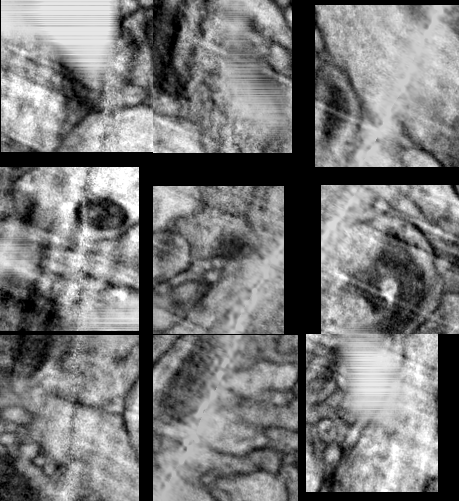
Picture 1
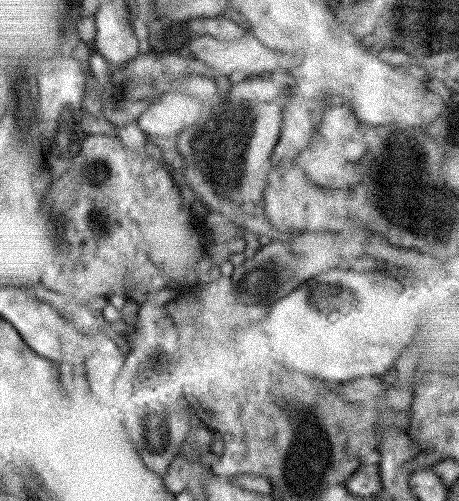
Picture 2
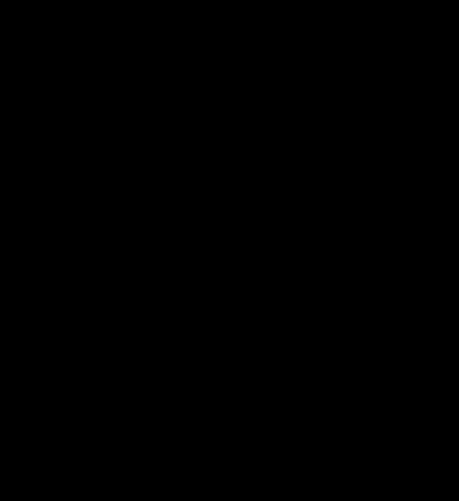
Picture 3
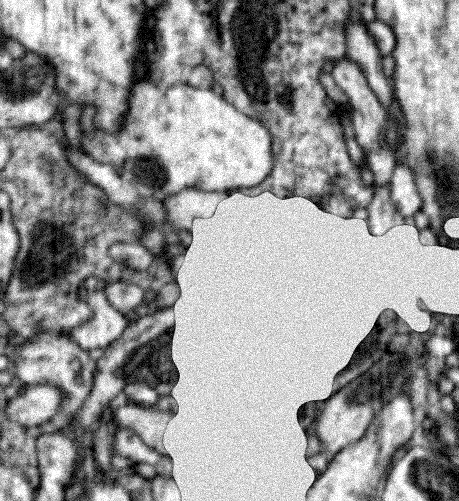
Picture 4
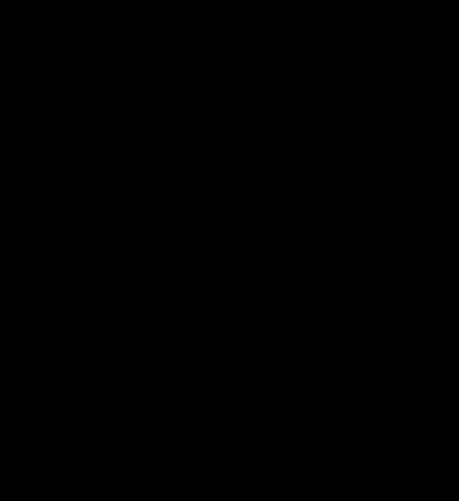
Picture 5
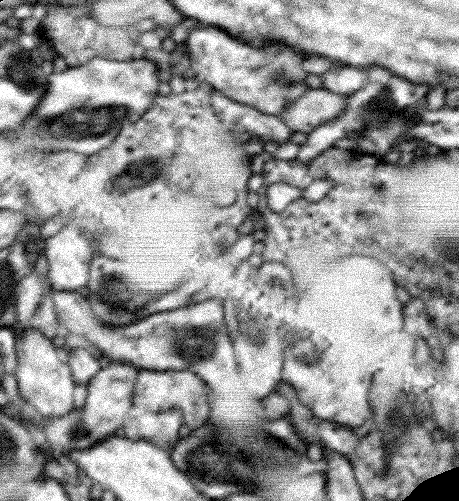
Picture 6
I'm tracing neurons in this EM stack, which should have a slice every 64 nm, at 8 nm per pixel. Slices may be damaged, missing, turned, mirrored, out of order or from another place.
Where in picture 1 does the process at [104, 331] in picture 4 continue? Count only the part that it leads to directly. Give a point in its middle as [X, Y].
[107, 380]

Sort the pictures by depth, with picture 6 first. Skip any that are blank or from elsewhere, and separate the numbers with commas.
6, 2, 1, 4

